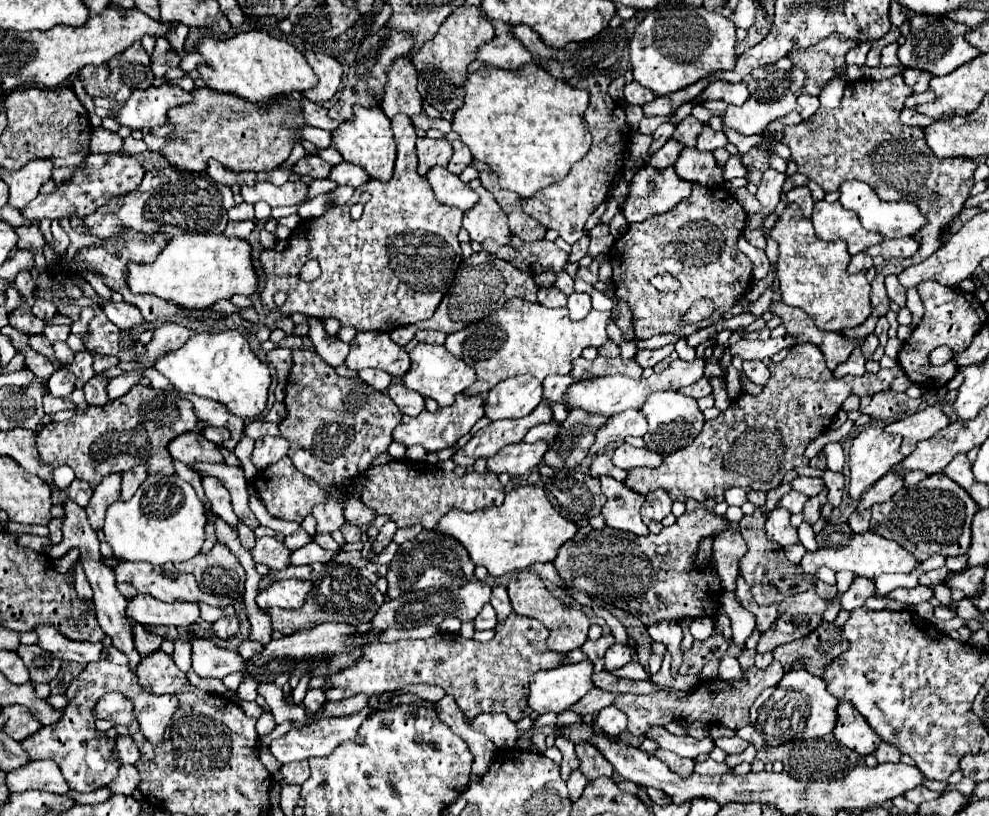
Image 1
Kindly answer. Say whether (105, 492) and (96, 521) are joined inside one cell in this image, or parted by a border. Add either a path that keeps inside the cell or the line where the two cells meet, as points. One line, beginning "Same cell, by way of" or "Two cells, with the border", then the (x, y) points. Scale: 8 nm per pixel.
Same cell, by way of (99, 505)

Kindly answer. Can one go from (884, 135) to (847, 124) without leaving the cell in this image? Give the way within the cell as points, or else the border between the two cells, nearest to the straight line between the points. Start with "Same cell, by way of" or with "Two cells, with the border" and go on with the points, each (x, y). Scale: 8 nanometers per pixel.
Same cell, by way of (865, 128)

